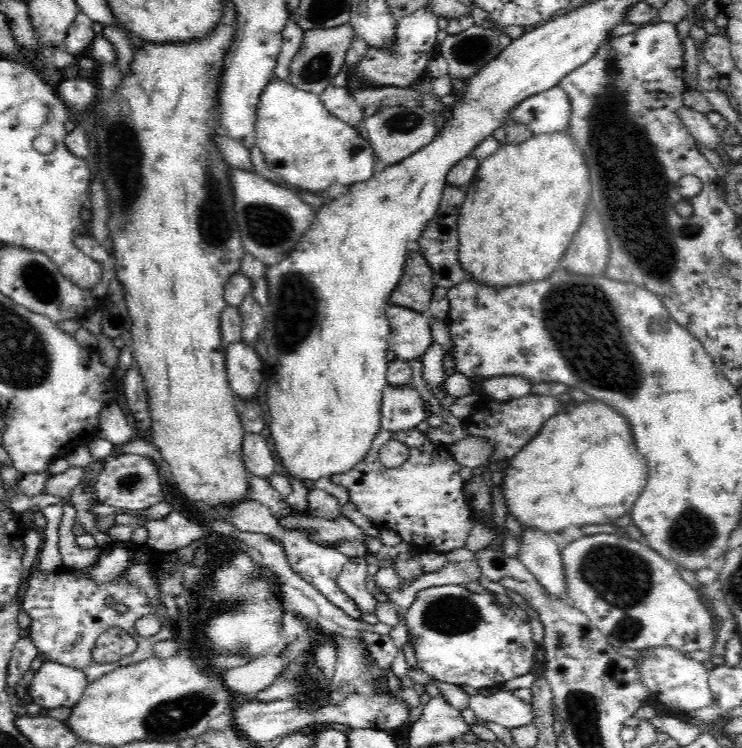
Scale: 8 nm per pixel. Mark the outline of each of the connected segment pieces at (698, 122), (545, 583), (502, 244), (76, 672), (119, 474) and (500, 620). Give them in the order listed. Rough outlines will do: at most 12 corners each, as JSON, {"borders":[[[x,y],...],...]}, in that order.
{"borders":[[[686,106],[678,110],[691,136],[716,153],[723,136],[706,114]],[[523,526],[518,558],[556,599],[567,600],[560,546]],[[569,131],[504,144],[466,186],[470,280],[560,267],[592,203]],[[45,660],[26,692],[44,710],[72,708],[84,670]],[[116,452],[97,476],[98,503],[126,512],[164,501],[154,461]],[[460,585],[404,614],[417,666],[502,688],[537,665],[530,623]]]}

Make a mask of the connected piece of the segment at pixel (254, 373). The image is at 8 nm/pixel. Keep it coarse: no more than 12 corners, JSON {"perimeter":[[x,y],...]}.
{"perimeter":[[249,343],[226,346],[227,379],[243,401],[256,401],[264,358]]}

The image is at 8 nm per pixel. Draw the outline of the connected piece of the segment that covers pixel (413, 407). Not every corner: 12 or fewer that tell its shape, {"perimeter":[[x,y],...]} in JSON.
{"perimeter":[[386,384],[381,428],[416,428],[426,402],[411,385]]}

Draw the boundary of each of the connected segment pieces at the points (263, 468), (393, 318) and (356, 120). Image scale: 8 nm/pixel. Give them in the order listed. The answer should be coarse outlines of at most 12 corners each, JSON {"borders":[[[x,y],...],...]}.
{"borders":[[[245,432],[246,470],[267,478],[279,468],[271,441]],[[388,304],[389,350],[420,359],[432,344],[428,315]],[[330,85],[320,98],[334,118],[365,122],[348,86]]]}

